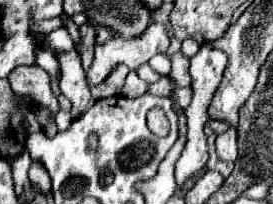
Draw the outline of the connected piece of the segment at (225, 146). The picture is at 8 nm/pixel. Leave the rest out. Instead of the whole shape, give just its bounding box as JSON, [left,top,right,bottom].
[216,129,238,161]

